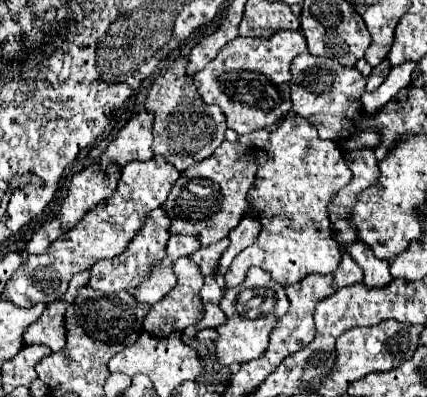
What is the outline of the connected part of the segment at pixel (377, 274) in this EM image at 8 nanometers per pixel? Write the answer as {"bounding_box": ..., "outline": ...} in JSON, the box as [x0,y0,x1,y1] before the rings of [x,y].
{"bounding_box":[343,241,393,287],"outline":[[[355,241],[355,243],[347,243],[347,247],[343,247],[355,261],[357,265],[363,269],[365,277],[363,277],[363,285],[365,287],[387,287],[387,283],[393,281],[391,273],[389,273],[389,263],[383,259],[377,259],[371,251],[371,247],[367,247],[363,241]]]}

